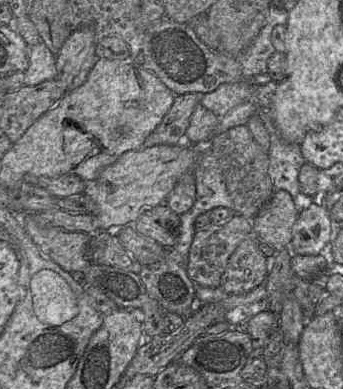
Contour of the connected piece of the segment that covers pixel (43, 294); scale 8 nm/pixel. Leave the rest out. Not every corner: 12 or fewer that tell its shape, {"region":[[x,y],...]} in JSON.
{"region":[[43,269],[30,291],[37,318],[58,327],[78,314],[67,278]]}

